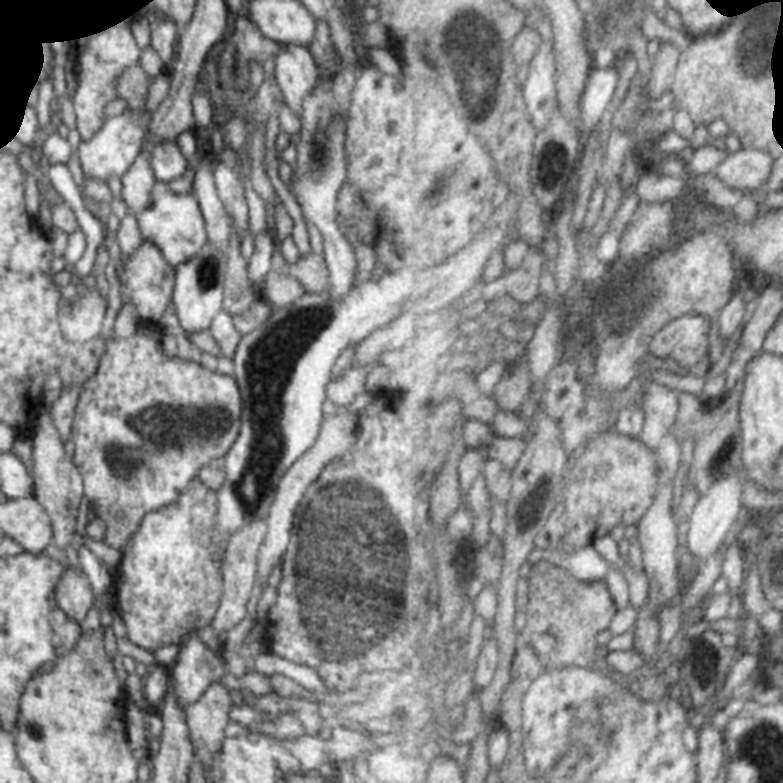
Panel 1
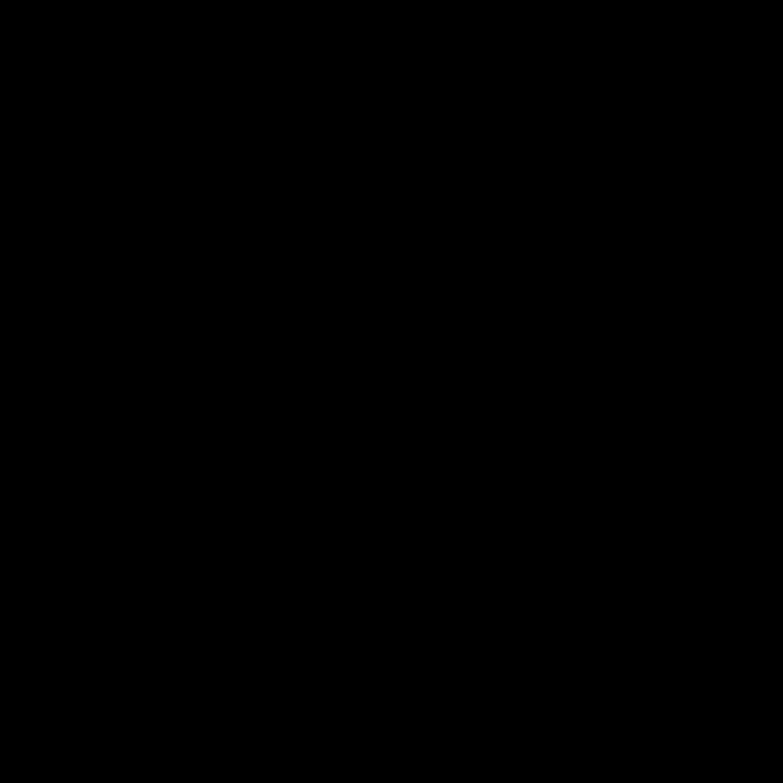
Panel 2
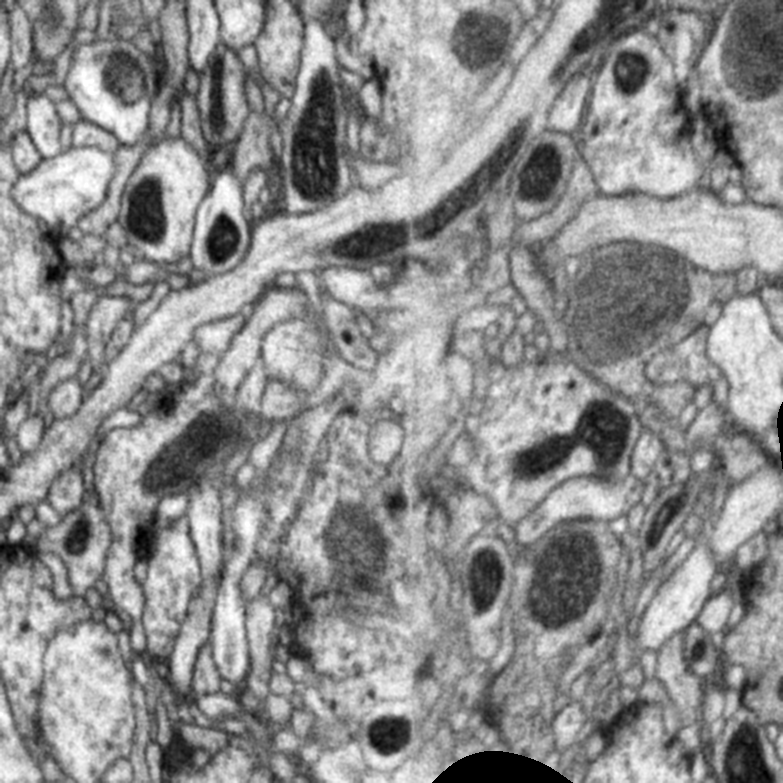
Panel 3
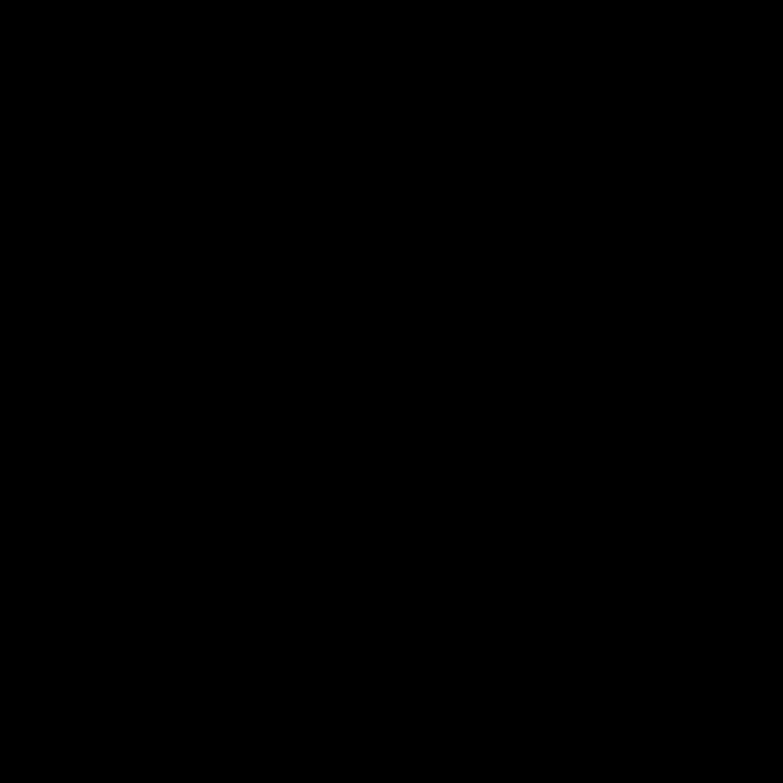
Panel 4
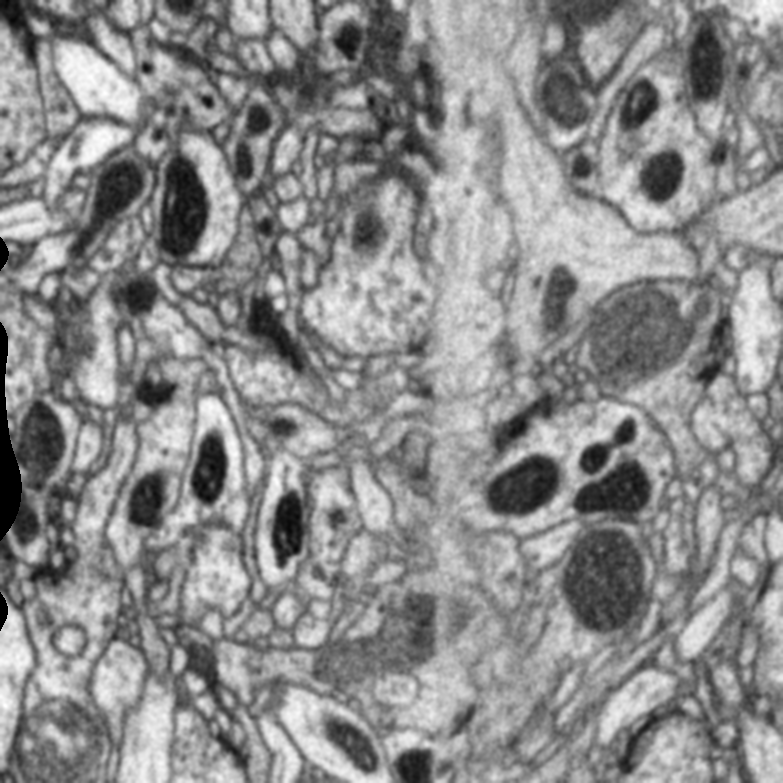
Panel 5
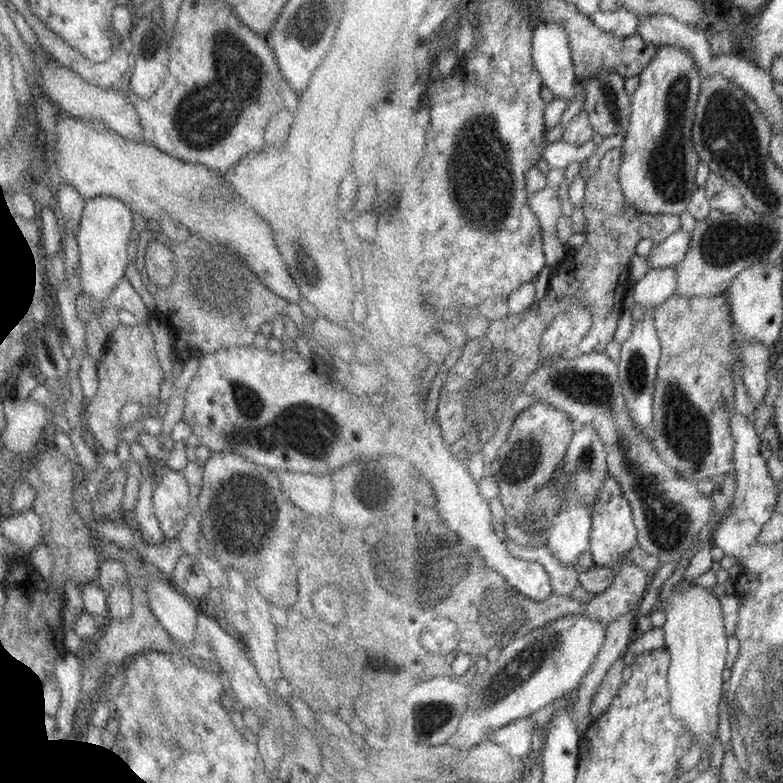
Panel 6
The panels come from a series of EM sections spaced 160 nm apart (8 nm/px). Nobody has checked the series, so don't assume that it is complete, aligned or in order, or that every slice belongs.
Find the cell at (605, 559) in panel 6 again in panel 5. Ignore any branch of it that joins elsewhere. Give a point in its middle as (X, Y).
(217, 580)

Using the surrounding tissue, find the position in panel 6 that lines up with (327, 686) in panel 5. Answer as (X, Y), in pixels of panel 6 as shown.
(517, 633)

